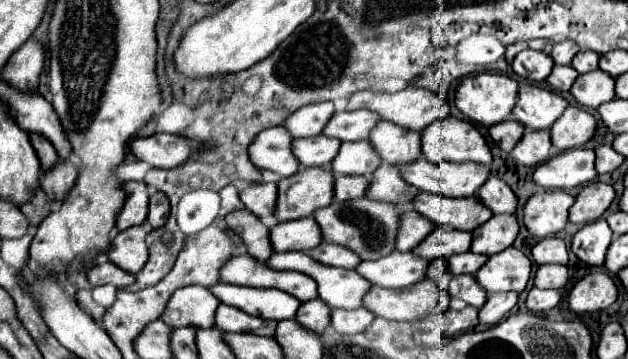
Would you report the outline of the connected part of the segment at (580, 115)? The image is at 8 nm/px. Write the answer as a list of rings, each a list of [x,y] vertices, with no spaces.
[[[568,107],[550,129],[552,145],[556,151],[582,147],[596,133],[596,119],[582,107]]]

